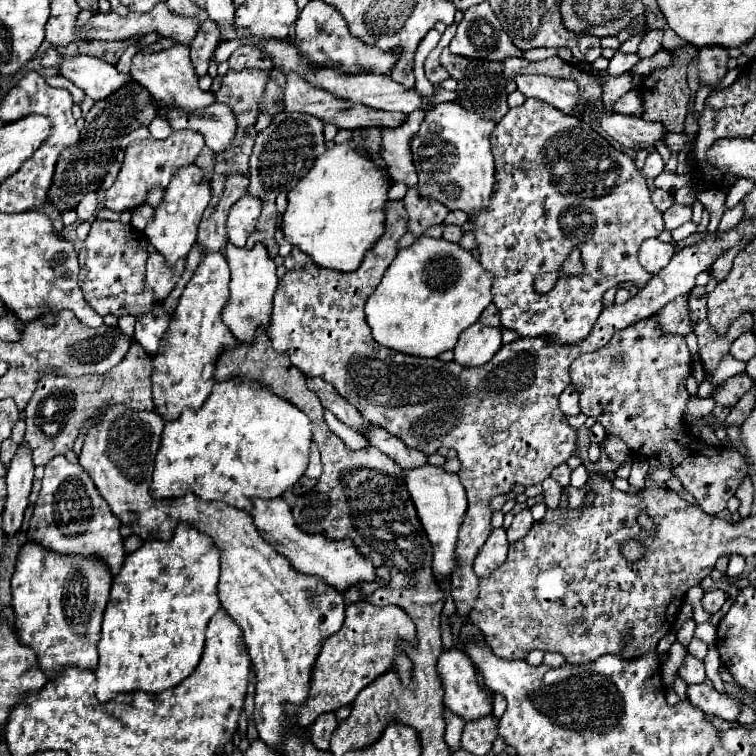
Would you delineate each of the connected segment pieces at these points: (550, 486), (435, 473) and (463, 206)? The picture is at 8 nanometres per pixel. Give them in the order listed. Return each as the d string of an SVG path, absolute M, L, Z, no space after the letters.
M547 477L541 485L543 485L543 495L545 495L547 509L555 509L559 505L559 499L561 499L561 485L557 481L553 481L551 477Z
M429 463L415 467L415 469L403 469L401 477L403 477L403 481L409 489L409 495L413 499L413 505L417 509L417 517L433 545L433 575L451 579L451 573L455 569L457 533L463 523L463 515L467 511L465 487L461 485L459 475L447 473L443 467L435 467Z
M439 103L427 111L425 121L413 139L413 161L419 173L419 193L443 203L449 211L477 215L489 207L495 185L495 163L489 135L495 121L463 109L459 103Z

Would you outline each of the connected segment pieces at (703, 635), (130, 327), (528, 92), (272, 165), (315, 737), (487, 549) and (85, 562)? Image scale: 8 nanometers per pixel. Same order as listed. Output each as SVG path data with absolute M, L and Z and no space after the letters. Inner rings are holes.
M703 623L703 625L697 625L695 629L695 637L699 637L701 641L705 641L707 645L709 643L715 643L715 625L713 623Z
M126 315L119 318L118 326L126 337L133 340L135 323L136 323L135 317L131 315Z
M517 75L517 89L525 97L541 99L565 115L573 115L579 103L579 87L571 79L553 79L545 75Z
M279 113L271 121L271 125L261 131L255 139L253 155L249 159L251 167L251 185L249 193L257 195L263 201L263 213L259 217L255 233L247 241L247 249L251 249L255 243L263 243L265 247L269 245L269 251L277 255L279 247L275 243L275 221L277 221L277 209L275 209L275 199L281 191L291 191L293 181L299 181L307 175L311 169L313 161L325 153L325 139L323 139L323 121L305 115L305 113Z
M323 713L313 725L311 725L311 743L317 747L317 749L323 749L327 751L329 749L329 741L331 741L331 735L333 731L337 729L339 721L333 713Z
M495 529L475 559L477 577L491 575L497 567L501 567L501 563L505 563L507 559L507 551L509 551L509 541L505 529Z
M31 541L21 547L11 579L15 629L21 643L35 651L47 679L55 679L69 665L97 669L97 641L111 581L113 575L101 561L55 555Z

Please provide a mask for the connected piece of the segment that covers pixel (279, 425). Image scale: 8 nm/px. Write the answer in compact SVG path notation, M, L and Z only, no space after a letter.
M231 379L215 383L213 393L199 411L185 409L179 419L165 423L155 459L151 496L154 499L173 499L191 491L205 501L223 501L251 513L253 497L281 497L305 475L309 465L311 429L313 425L303 411L253 381L243 383L241 379Z

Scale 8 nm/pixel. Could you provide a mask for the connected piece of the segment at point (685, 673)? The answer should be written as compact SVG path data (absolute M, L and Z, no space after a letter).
M689 655L685 657L683 665L679 667L679 677L687 683L687 685L693 685L693 683L703 683L707 677L705 677L705 665L701 659L697 659L695 655Z

